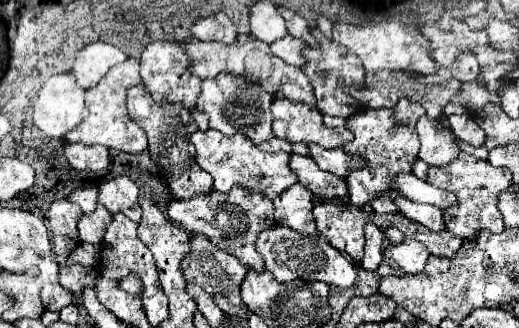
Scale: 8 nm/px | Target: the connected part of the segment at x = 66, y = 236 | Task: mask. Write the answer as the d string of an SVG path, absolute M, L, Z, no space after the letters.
M67 199L53 201L49 207L47 219L53 233L53 251L63 259L67 259L79 245L77 221L81 219L81 215L83 215L81 207Z

